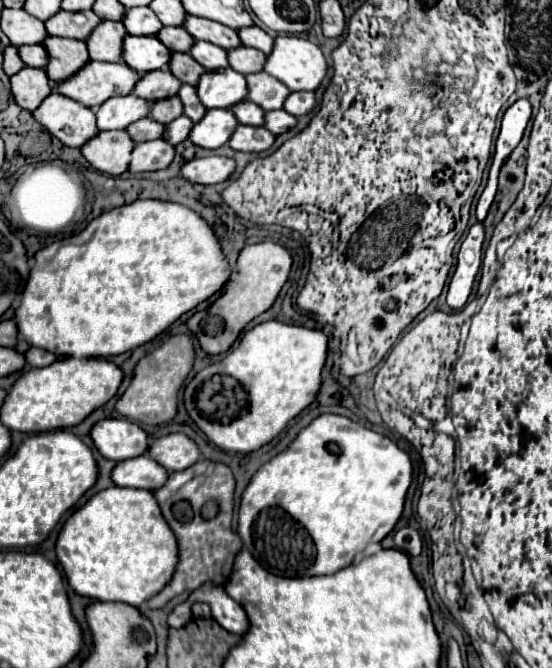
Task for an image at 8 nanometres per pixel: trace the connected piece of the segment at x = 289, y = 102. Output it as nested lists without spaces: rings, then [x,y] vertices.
[[[290,92],[286,96],[284,110],[288,110],[292,116],[310,114],[316,110],[316,98],[312,92]]]

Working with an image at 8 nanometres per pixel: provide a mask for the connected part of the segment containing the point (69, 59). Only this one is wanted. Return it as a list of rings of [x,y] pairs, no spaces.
[[[46,36],[42,46],[48,52],[48,64],[44,70],[52,82],[66,80],[68,76],[72,76],[72,72],[76,72],[76,68],[82,68],[90,60],[86,44],[82,40]]]

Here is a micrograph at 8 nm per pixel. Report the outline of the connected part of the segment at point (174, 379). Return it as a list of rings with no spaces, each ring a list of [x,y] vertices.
[[[176,334],[166,338],[156,350],[144,354],[136,366],[134,376],[130,378],[130,384],[126,392],[122,392],[116,398],[116,412],[130,418],[138,424],[166,424],[176,414],[176,394],[184,386],[184,378],[188,376],[194,362],[194,342],[188,334]]]

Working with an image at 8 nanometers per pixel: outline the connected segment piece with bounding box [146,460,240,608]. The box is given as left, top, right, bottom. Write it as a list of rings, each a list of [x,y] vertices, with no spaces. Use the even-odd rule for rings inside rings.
[[[200,460],[192,466],[188,466],[182,472],[170,472],[164,486],[152,490],[160,512],[164,520],[168,522],[170,530],[176,536],[178,542],[178,564],[170,578],[170,582],[152,596],[146,606],[148,608],[160,608],[170,598],[182,594],[184,590],[192,592],[206,580],[212,580],[216,584],[224,584],[232,570],[234,554],[240,548],[240,538],[230,530],[232,520],[232,494],[234,494],[234,476],[228,466],[212,460]],[[206,500],[216,500],[220,506],[220,516],[216,520],[204,522],[200,518],[200,508]]]

